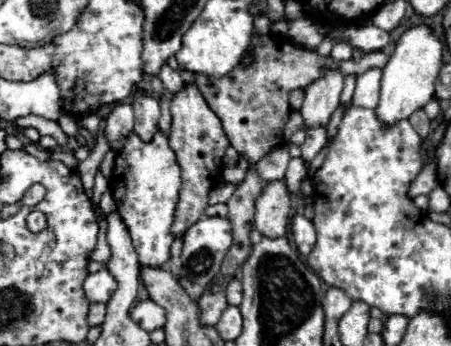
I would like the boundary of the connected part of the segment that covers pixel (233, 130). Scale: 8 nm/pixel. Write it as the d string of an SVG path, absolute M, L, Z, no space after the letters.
M254 33L244 59L252 59L252 63L240 63L228 75L220 79L212 79L208 75L196 75L194 83L204 95L210 109L220 117L224 133L230 139L230 145L248 161L256 163L274 147L282 145L284 135L282 127L288 121L288 99L290 91L298 87L308 87L312 81L320 77L322 67L336 67L344 75L360 75L372 67L384 67L388 63L388 55L382 51L366 53L360 61L334 61L332 57L320 57L316 51L308 51L296 47L288 39L280 39L274 35Z

